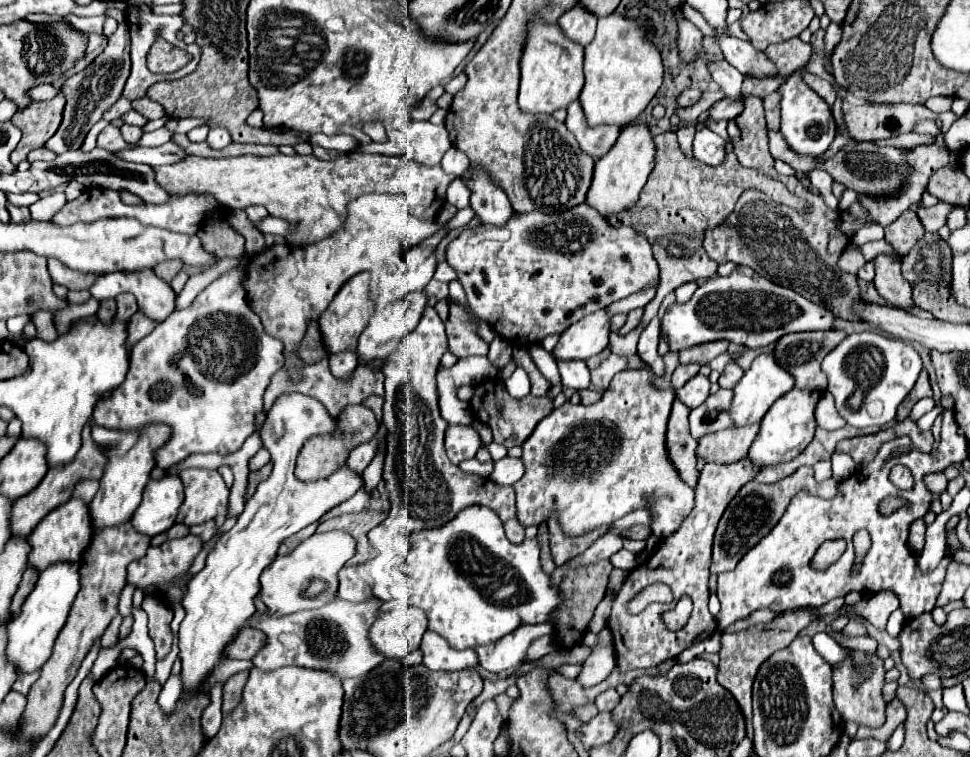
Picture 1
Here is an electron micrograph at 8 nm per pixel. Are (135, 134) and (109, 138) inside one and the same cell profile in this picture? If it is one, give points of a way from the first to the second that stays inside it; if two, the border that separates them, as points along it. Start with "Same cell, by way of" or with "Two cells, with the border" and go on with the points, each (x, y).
Two cells, with the border (120, 128), (122, 137), (125, 139), (125, 142), (128, 142), (130, 145), (135, 146)

